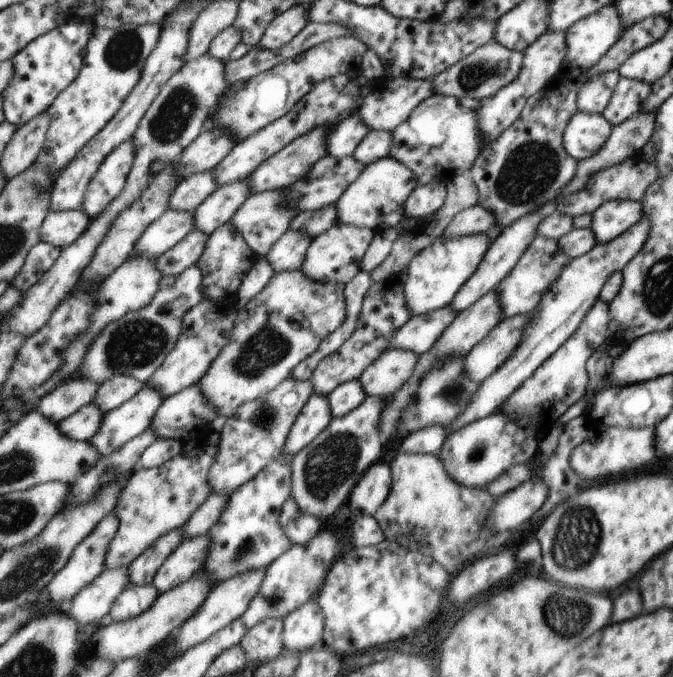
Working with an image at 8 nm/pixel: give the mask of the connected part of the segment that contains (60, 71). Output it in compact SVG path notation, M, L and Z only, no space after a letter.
M76 18L65 26L51 30L45 36L39 36L23 52L12 58L15 74L5 92L2 92L7 121L20 127L49 111L55 99L61 96L61 92L65 92L81 74L85 57L81 52L88 46L96 27L92 19L81 22Z

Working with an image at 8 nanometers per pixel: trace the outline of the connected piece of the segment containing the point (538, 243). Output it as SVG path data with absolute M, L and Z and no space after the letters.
M535 236L527 246L527 250L523 252L523 256L513 266L513 270L494 286L501 317L511 318L533 311L542 302L542 296L550 290L569 262L570 259L563 253L557 239Z

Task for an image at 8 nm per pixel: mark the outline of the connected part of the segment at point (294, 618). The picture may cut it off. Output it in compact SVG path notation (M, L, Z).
M309 599L282 618L283 646L291 652L310 649L321 640L321 630L325 630L325 615L317 601Z

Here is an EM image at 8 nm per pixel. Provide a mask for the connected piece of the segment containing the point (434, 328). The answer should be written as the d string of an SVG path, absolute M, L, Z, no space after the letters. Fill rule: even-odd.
M449 306L428 312L426 315L411 315L391 339L388 350L401 348L417 355L426 353L456 316L457 312L453 312Z

